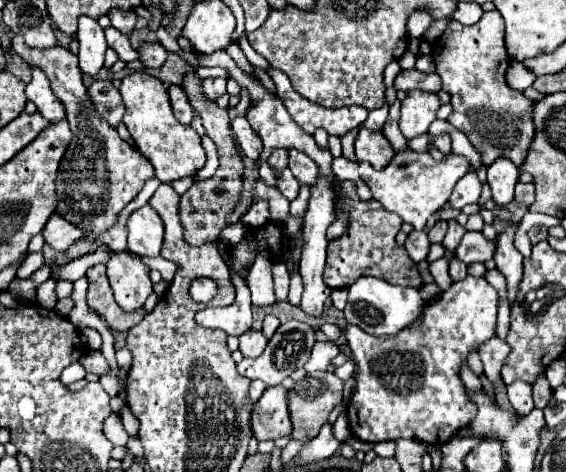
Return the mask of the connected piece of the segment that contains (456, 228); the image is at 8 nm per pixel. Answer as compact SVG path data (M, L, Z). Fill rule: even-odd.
M450 221L450 223L448 223L448 233L446 233L444 241L442 241L442 245L446 247L446 251L454 253L464 233L466 233L466 231L464 231L464 227L462 227L462 225L458 225L456 221Z

